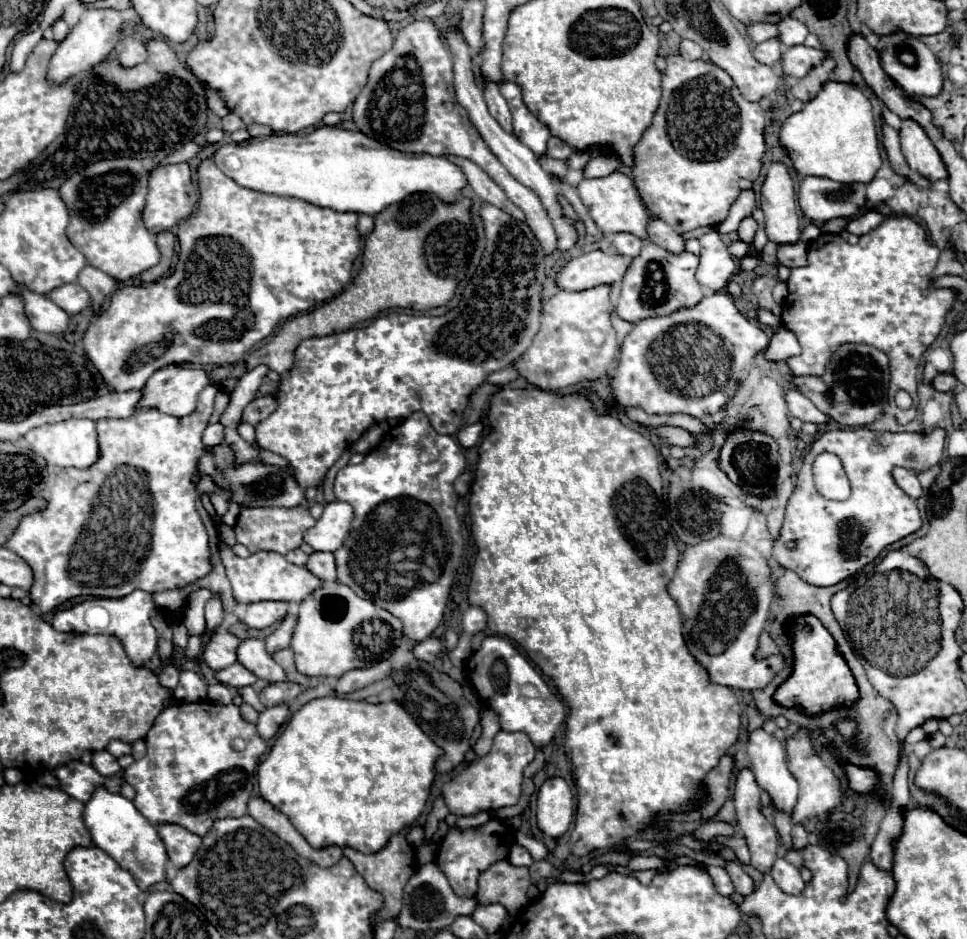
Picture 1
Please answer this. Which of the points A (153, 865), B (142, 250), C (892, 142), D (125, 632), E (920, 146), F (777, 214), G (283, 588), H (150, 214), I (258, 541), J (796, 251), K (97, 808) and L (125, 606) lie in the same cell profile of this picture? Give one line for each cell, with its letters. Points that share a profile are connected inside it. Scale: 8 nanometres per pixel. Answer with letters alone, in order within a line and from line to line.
A K
B
C
D L
E
F
G
H
I
J

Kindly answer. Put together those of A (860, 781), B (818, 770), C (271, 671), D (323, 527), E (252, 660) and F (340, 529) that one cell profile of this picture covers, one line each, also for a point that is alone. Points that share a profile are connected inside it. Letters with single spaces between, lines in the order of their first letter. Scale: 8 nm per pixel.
A
B
C E
D F

